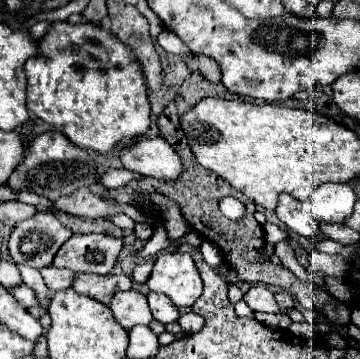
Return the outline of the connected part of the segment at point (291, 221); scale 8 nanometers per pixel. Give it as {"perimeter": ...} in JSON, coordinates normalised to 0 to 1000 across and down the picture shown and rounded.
{"perimeter":[[[803,540],[775,546],[775,574],[764,585],[764,596],[775,602],[775,613],[786,624],[797,624],[814,646],[875,669],[886,652],[886,624],[875,624],[875,613],[864,613],[864,602],[853,602],[836,579],[836,563],[819,557]]]}

